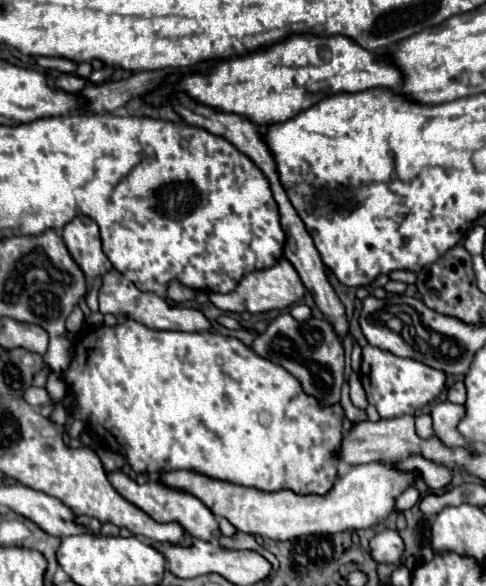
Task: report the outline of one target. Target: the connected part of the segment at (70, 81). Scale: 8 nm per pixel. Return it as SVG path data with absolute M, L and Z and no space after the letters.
M60 75L60 77L54 81L54 85L56 85L58 89L70 91L70 93L78 93L80 89L84 89L84 81L82 81L80 77L76 77L76 75Z

